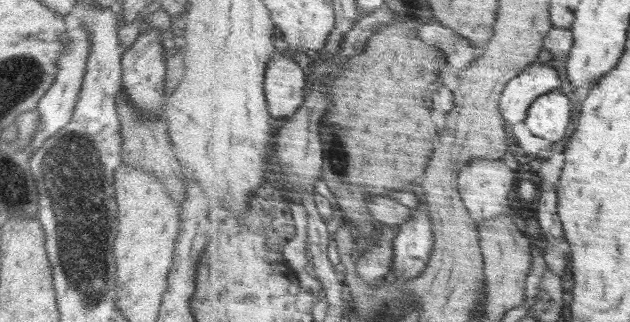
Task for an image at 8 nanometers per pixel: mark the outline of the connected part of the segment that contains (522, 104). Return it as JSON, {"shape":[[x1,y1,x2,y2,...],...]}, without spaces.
{"shape":[[535,62,504,90,503,114,509,125,526,122,534,102,560,88,561,74,550,63]]}

